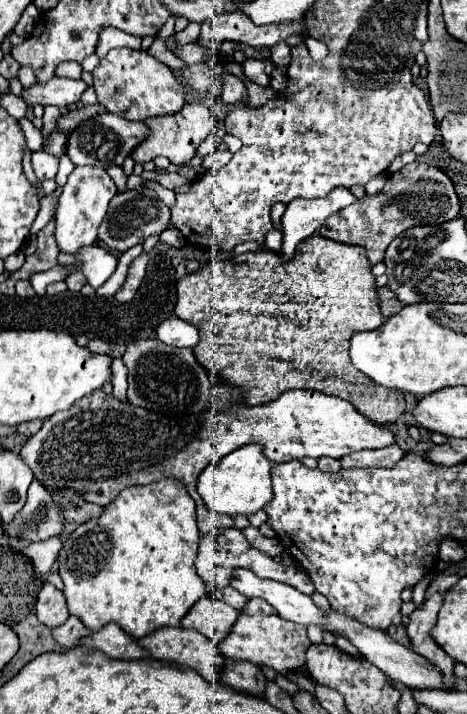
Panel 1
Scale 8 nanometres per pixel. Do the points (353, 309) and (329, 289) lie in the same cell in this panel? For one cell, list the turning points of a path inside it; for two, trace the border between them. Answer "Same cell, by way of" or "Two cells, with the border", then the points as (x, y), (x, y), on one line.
Same cell, by way of (350, 302)

